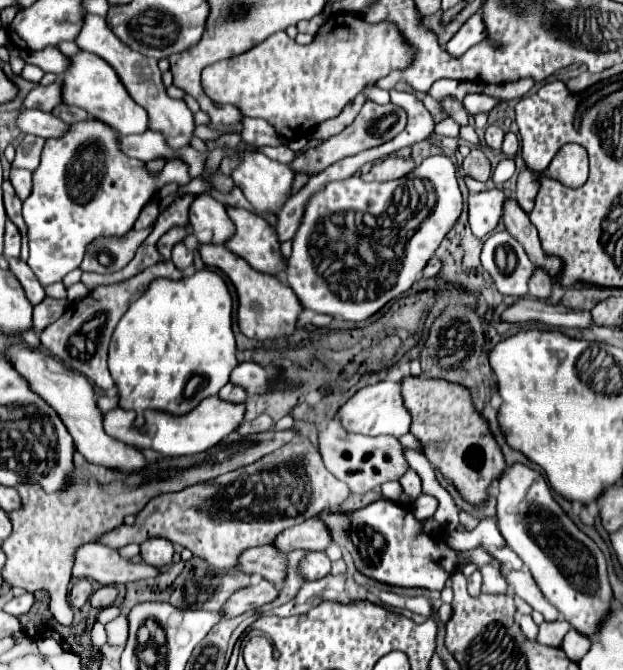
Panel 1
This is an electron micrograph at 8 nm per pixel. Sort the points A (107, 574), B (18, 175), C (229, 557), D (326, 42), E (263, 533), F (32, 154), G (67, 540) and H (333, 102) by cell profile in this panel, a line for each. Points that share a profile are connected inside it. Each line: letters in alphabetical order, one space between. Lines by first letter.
A
B
C E
D H
F
G

